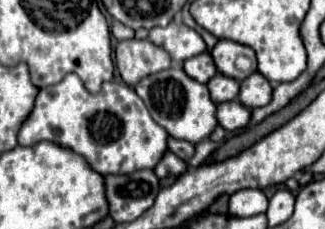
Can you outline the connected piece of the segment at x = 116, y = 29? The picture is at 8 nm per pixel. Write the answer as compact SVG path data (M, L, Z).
M113 23L113 27L111 27L111 33L115 35L115 39L117 41L123 41L123 39L133 39L135 37L135 31L131 29L131 27L125 27L123 23Z

